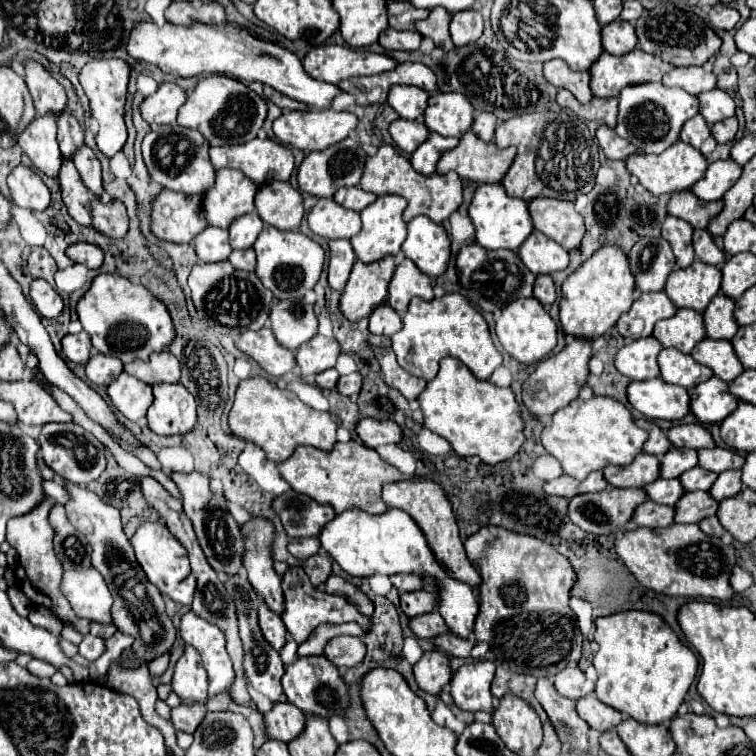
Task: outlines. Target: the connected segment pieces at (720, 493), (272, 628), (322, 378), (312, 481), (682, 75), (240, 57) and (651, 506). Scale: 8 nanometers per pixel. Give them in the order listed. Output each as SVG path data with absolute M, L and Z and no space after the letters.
M728 470L728 472L722 472L718 476L714 486L710 488L710 494L716 500L726 500L726 498L732 498L734 494L738 494L740 490L742 490L742 472L740 470Z
M260 602L260 610L258 610L258 622L262 628L264 638L276 648L280 650L286 644L286 626L282 626L282 620L278 614L274 614L274 610L270 610L264 602Z
M330 368L330 370L324 370L316 376L316 384L320 388L328 388L328 390L334 390L336 388L336 382L338 382L338 370L336 368Z
M356 440L336 442L330 452L318 450L314 446L298 446L288 460L278 462L276 466L294 492L306 494L320 504L332 504L338 514L354 506L364 512L384 512L388 508L380 498L382 484L410 478L398 468L384 462L378 452L358 444Z
M684 66L684 68L672 68L668 74L664 74L662 84L666 86L678 86L690 94L700 94L706 90L716 88L716 76L712 72L706 72L700 66Z
M138 22L130 32L128 54L132 58L156 64L162 72L182 78L190 78L198 74L226 74L242 82L258 80L312 108L328 106L332 98L340 92L338 86L330 86L326 82L318 82L310 78L302 70L302 60L294 52L274 42L266 42L266 40L260 42L240 26L214 28L202 22L192 22L190 26L178 26L166 22L164 26L158 26L154 22Z
M646 500L644 504L640 504L634 512L632 522L636 526L648 526L648 528L660 528L660 526L670 526L674 524L674 514L676 508L674 506L666 506L666 504L656 504L652 500Z

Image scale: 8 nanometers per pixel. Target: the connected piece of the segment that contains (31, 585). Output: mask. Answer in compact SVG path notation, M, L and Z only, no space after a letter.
M46 496L46 502L40 502L34 510L30 510L30 514L24 514L24 516L18 516L18 518L12 518L8 522L8 534L6 534L6 540L10 542L12 548L16 548L18 552L19 561L15 576L18 586L22 586L22 592L32 600L32 604L42 604L42 606L48 606L58 618L62 620L70 620L82 634L88 634L90 630L90 624L86 620L80 620L72 614L70 610L70 604L66 602L66 596L60 592L60 580L62 580L62 566L60 566L60 560L56 558L54 554L54 548L52 548L52 526L48 522L48 512L50 512L50 506L54 504L52 498Z

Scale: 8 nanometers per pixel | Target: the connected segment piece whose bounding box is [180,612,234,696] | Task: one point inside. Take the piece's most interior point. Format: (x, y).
(208, 639)

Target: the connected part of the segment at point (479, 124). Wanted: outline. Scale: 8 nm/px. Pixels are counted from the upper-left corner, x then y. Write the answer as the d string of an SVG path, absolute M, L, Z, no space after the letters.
M480 112L472 124L472 130L478 138L482 138L484 142L494 140L494 130L496 130L496 118L490 112Z

